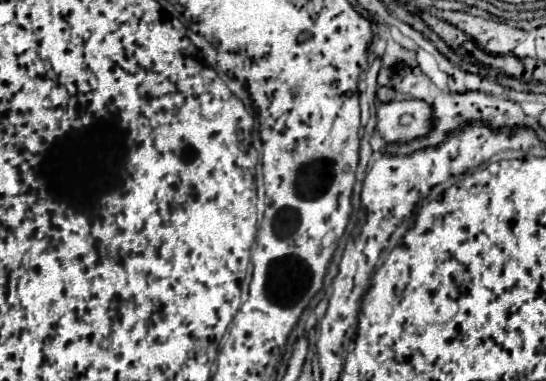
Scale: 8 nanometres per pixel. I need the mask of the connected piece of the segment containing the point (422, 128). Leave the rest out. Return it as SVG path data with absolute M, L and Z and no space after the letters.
M394 100L378 110L378 130L384 142L408 142L430 132L432 108L422 100Z

